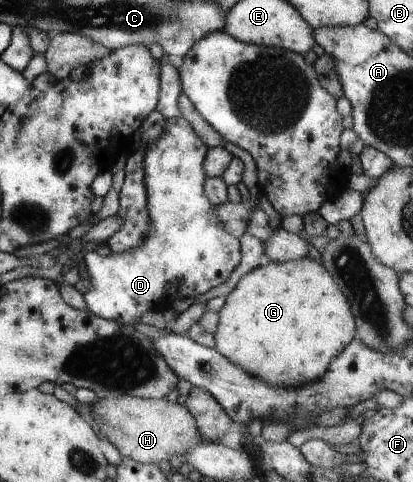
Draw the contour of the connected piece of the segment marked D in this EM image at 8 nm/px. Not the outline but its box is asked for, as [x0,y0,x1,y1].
[81,116,242,326]

